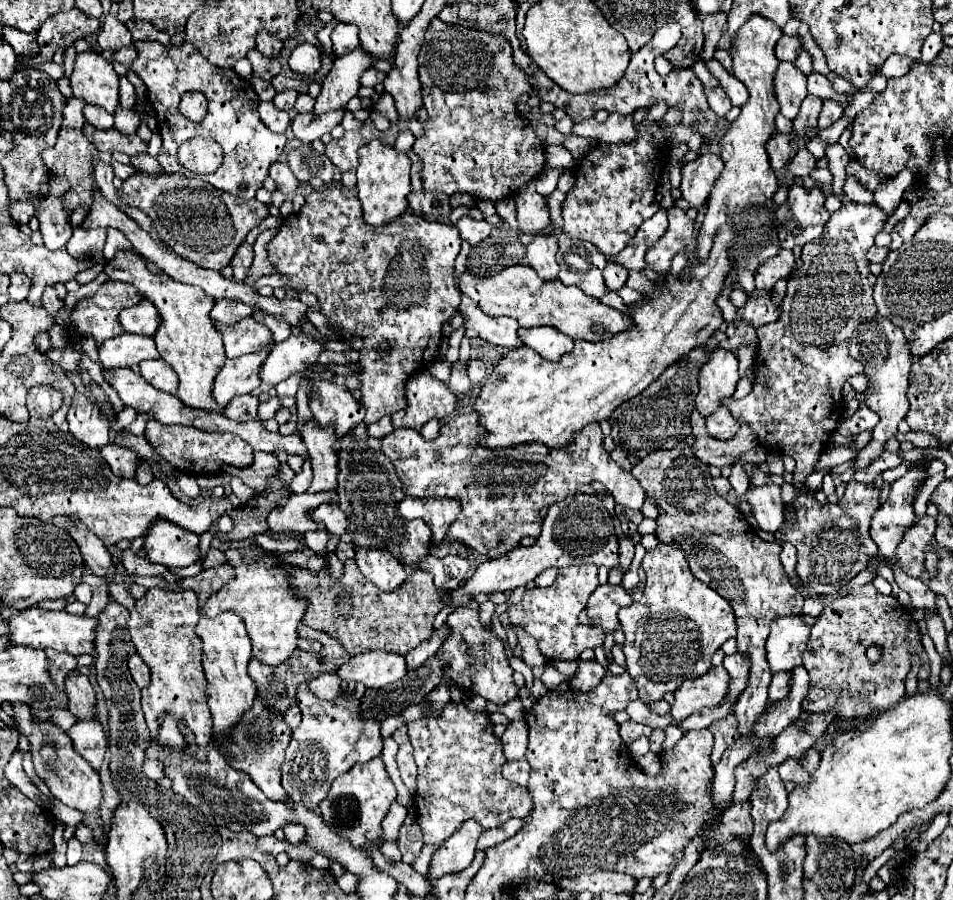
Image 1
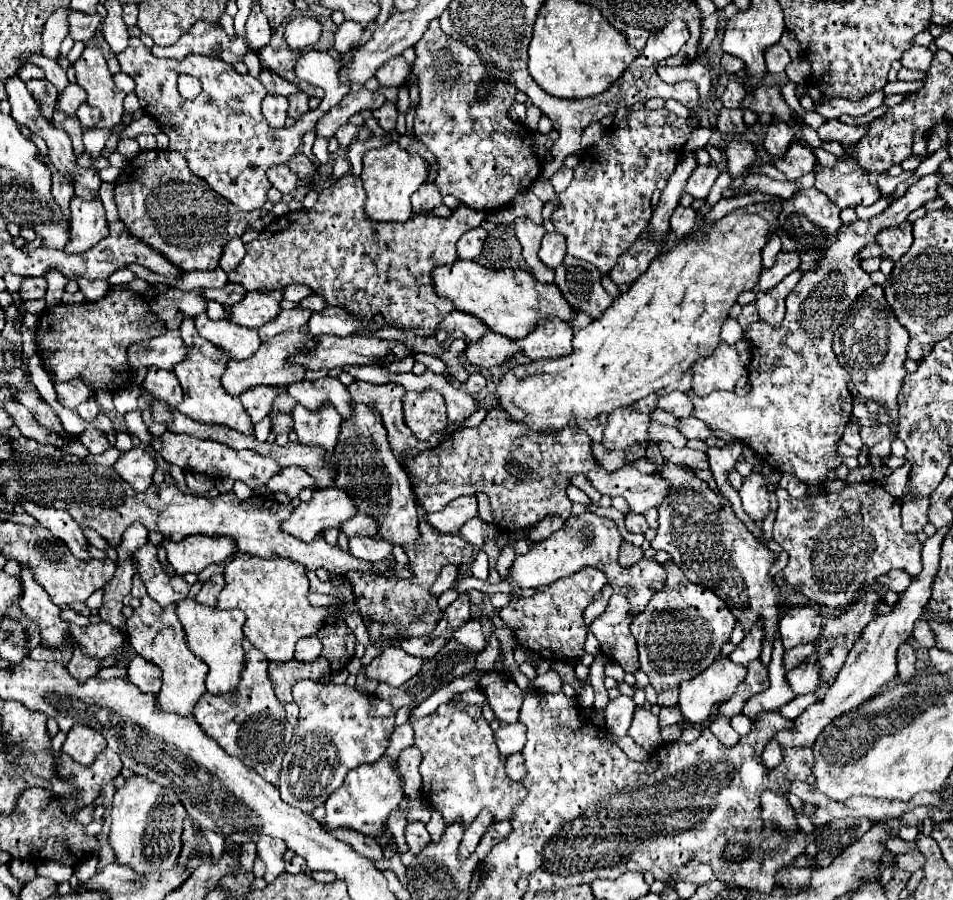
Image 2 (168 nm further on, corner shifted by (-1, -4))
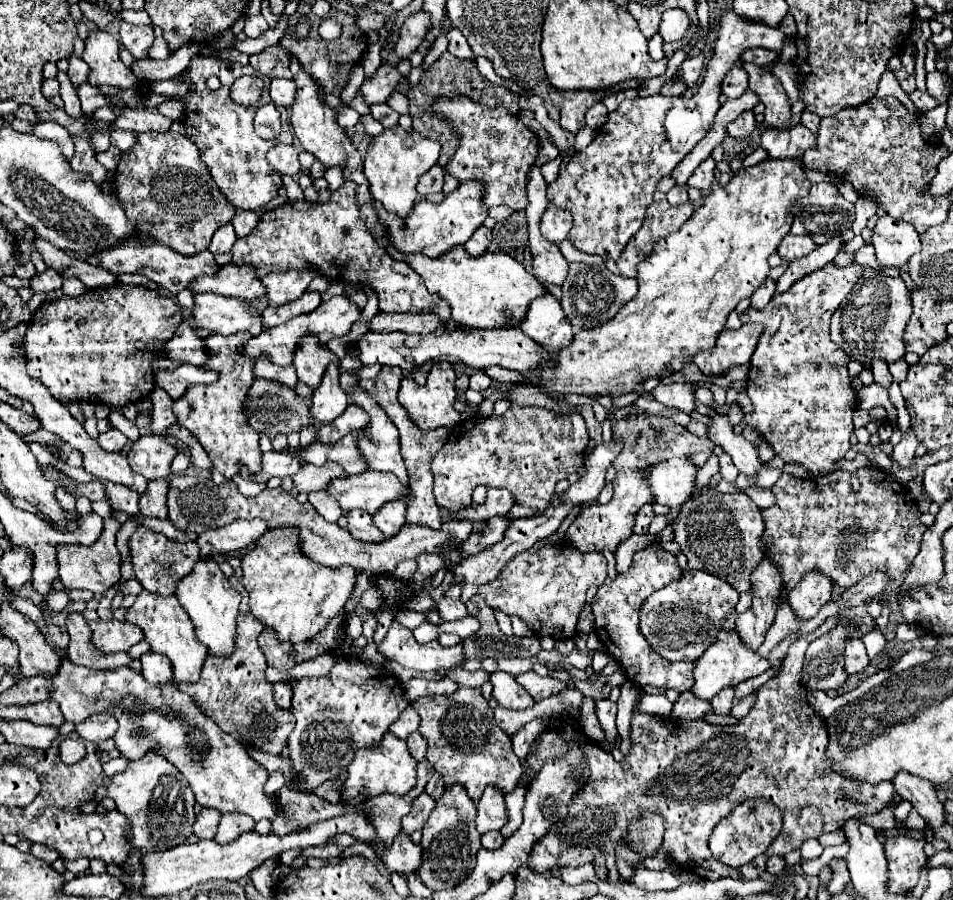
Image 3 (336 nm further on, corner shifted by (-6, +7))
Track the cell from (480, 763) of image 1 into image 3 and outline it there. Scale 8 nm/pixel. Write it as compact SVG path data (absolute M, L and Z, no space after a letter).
M457 686L451 696L431 694L415 700L413 704L421 716L419 732L429 742L427 760L443 776L447 788L459 782L467 788L471 800L477 800L487 784L505 794L515 788L519 776L523 774L521 760L511 748L511 738L495 724L493 710L481 696L479 688Z

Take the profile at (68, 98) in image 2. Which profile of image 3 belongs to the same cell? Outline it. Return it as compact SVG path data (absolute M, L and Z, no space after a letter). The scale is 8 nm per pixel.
M69 54L69 56L67 56L67 62L69 62L67 76L69 76L69 80L73 82L73 86L79 86L81 82L85 82L85 80L87 80L87 72L89 72L87 64L85 64L79 56L75 56L75 54Z

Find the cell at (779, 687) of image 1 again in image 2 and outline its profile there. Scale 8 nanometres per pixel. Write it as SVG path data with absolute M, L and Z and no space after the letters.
M802 663L790 671L786 671L786 681L796 695L814 693L818 685L818 665L816 663Z

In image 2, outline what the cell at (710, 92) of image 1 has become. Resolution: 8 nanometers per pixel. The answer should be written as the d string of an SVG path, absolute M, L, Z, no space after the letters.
M722 107L716 117L716 127L722 133L742 133L744 131L744 121L742 121L742 111L740 109L726 109Z

